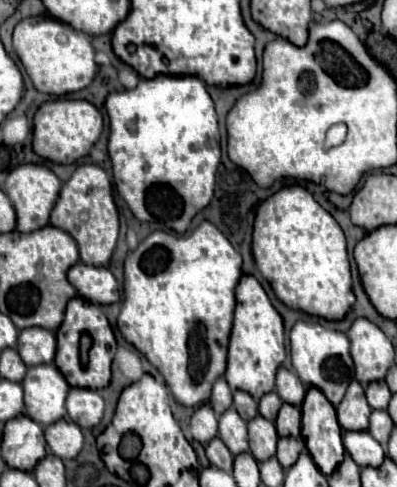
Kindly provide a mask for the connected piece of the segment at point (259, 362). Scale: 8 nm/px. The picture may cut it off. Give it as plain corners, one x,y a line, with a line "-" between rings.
253,275
241,277
235,297
237,297
237,307
235,307
235,319
231,329
225,379
233,391
241,389
253,395
255,399
261,399
261,395
275,389
275,373
285,359
283,319
277,313
277,309
271,305
261,283

